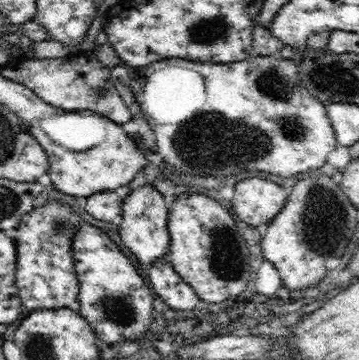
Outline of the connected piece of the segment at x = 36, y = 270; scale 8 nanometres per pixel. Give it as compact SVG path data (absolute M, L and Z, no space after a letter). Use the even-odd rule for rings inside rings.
M47 202L21 218L17 228L16 285L27 310L70 308L80 312L79 281L74 269L72 238L81 218L65 204Z

